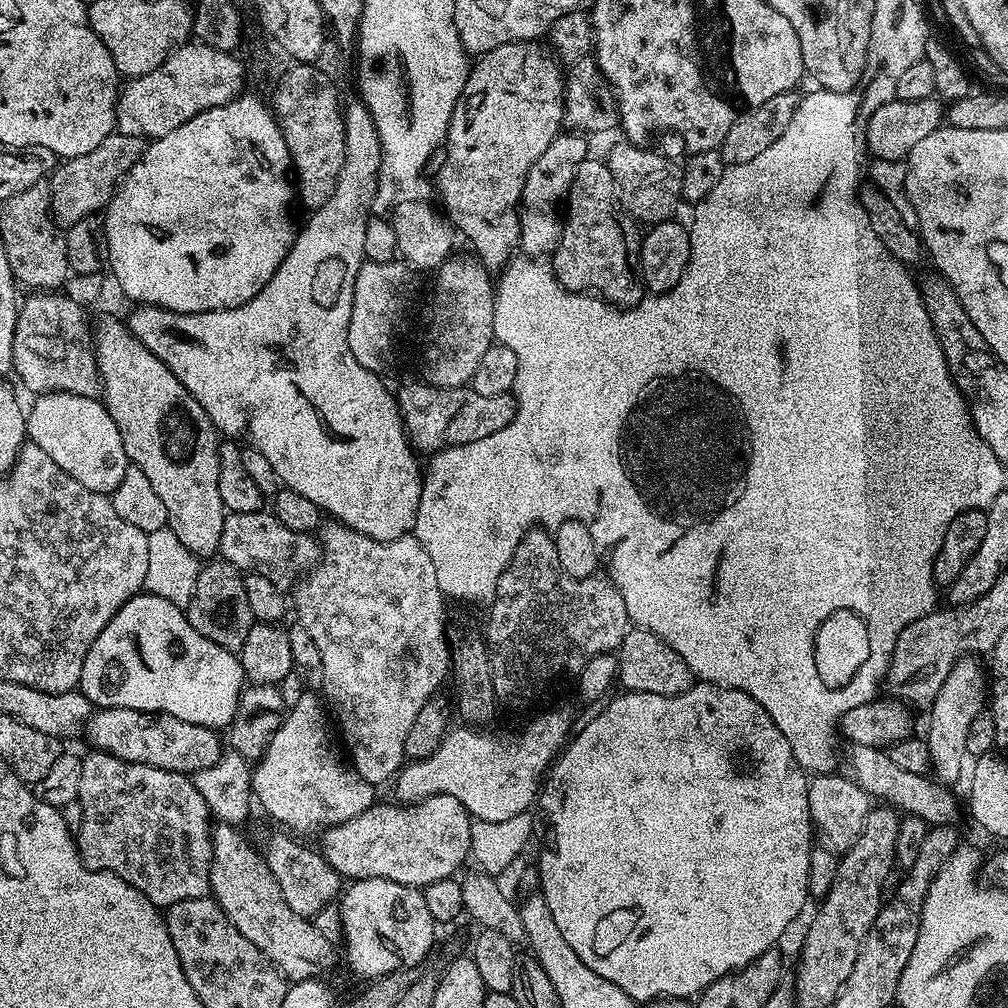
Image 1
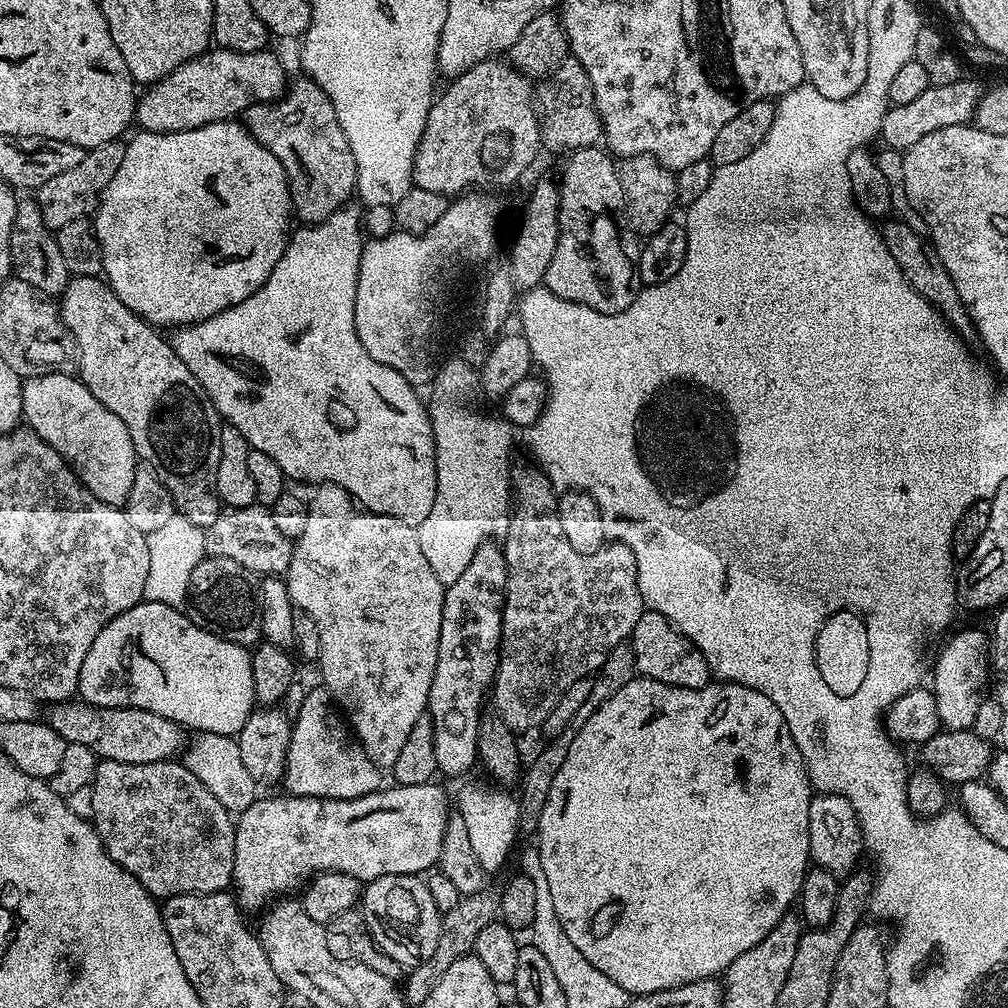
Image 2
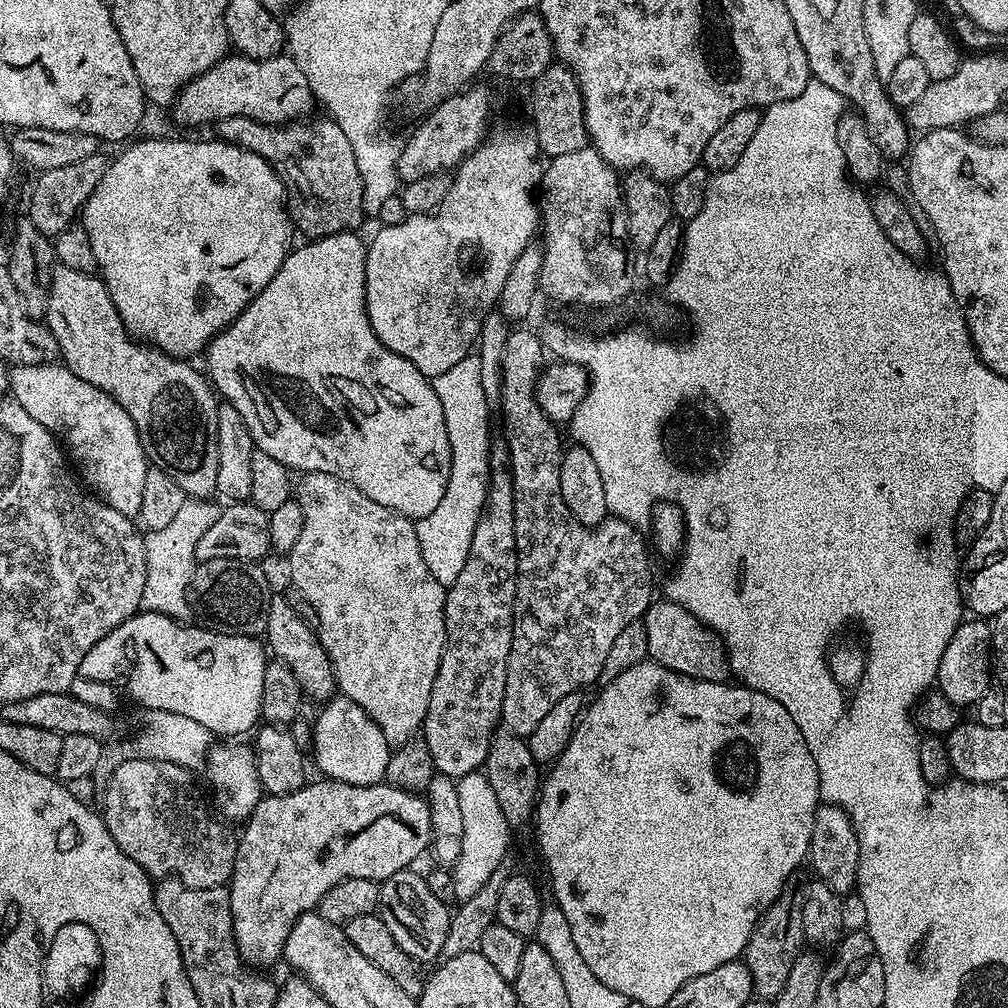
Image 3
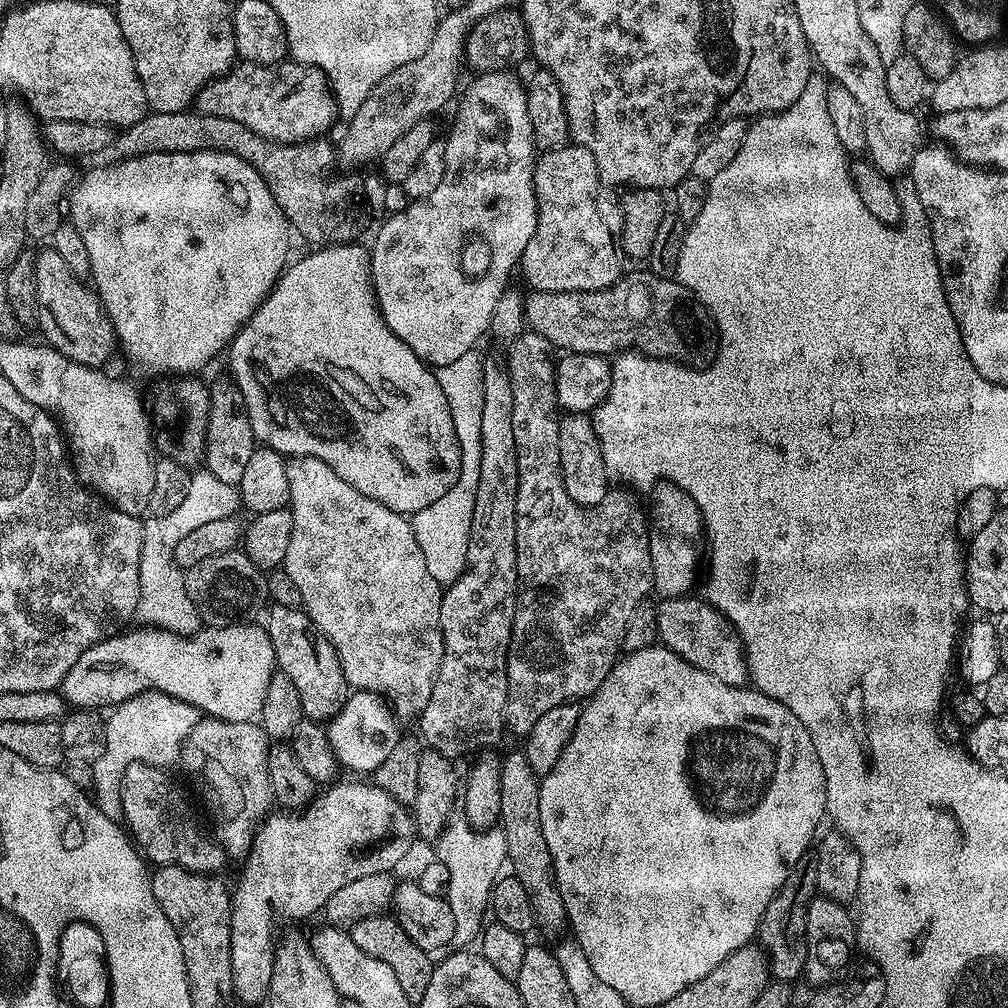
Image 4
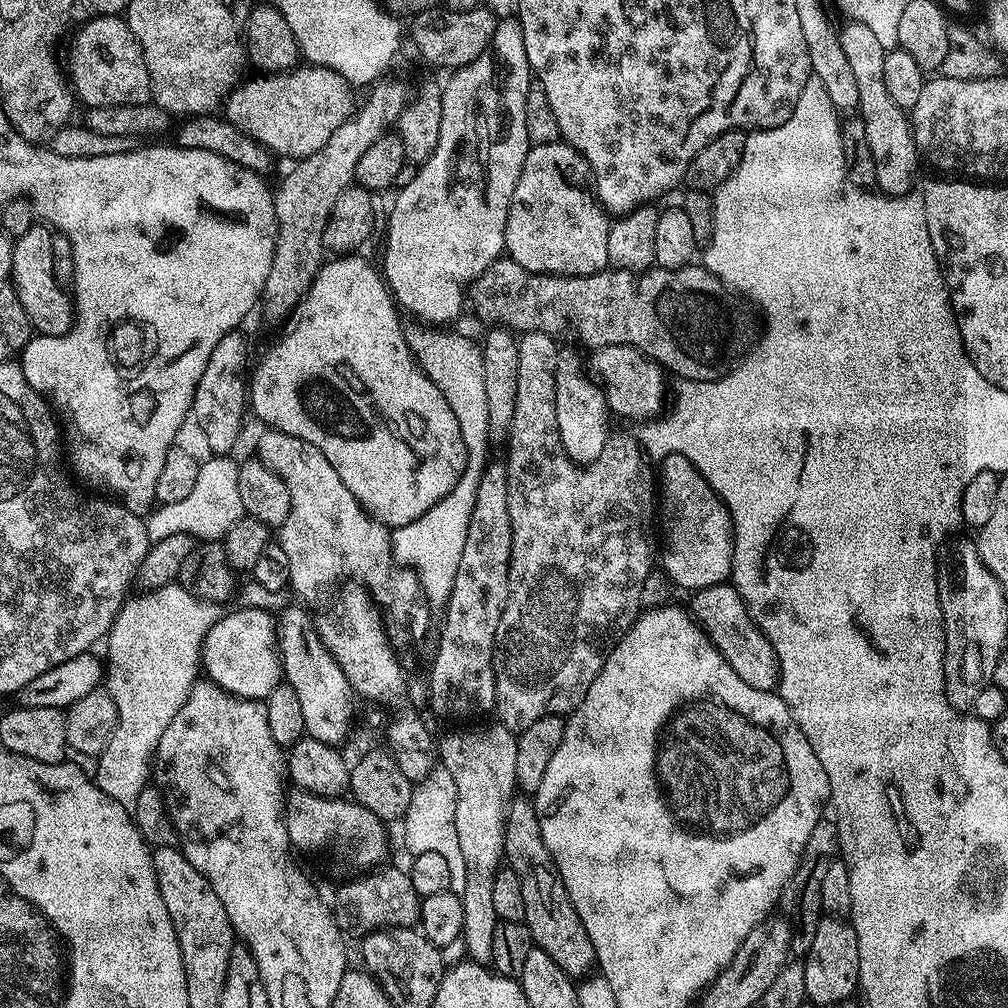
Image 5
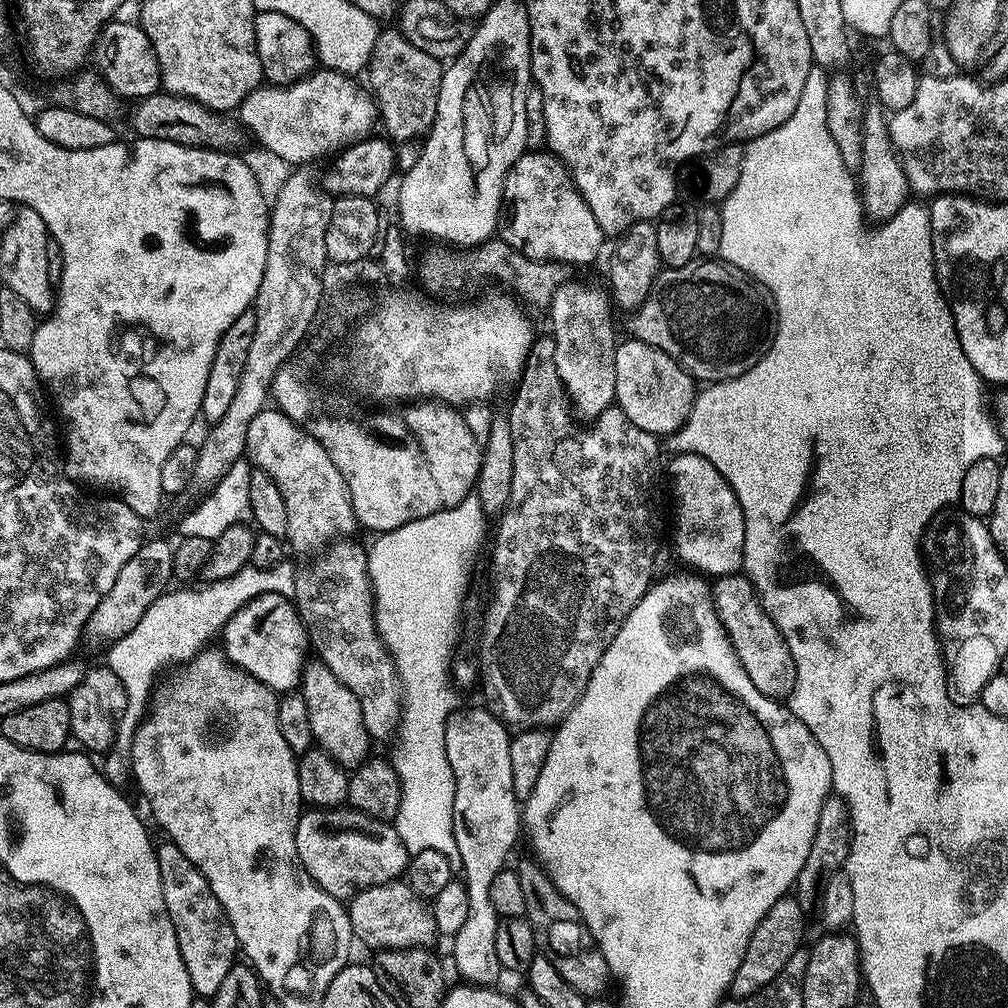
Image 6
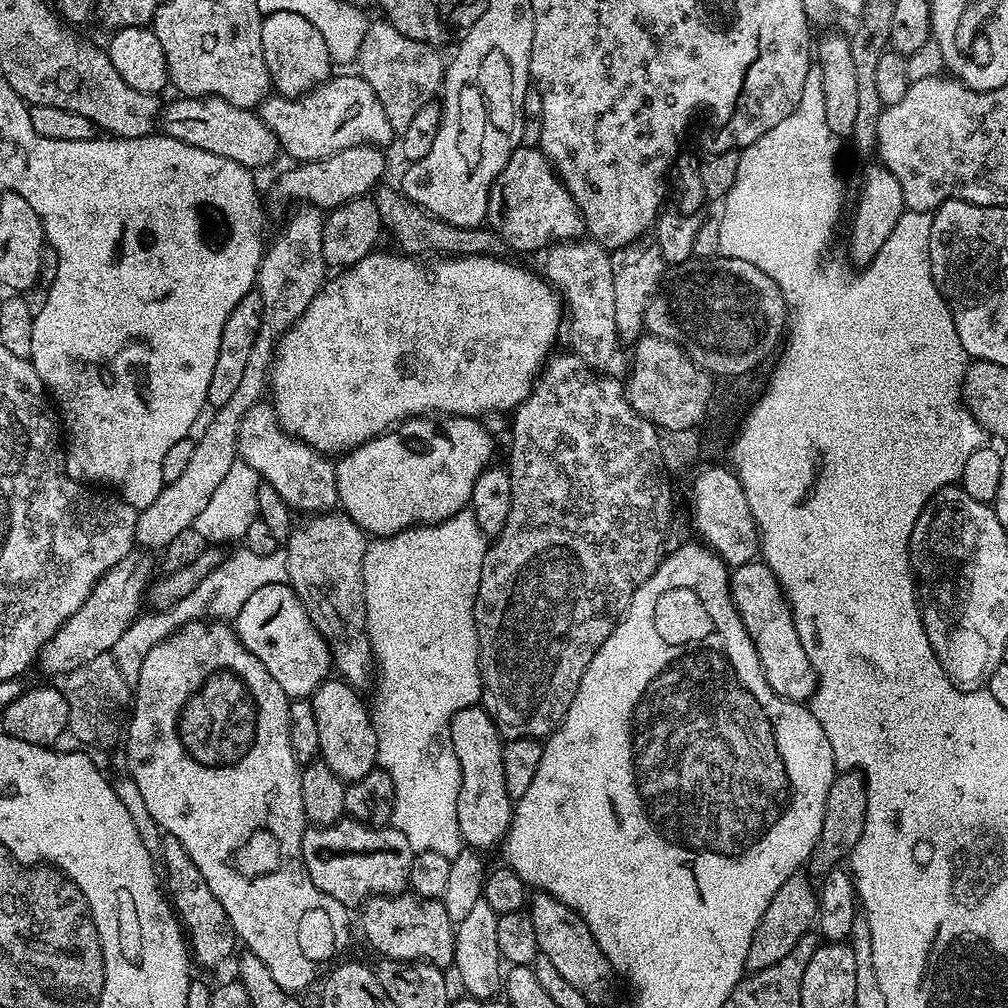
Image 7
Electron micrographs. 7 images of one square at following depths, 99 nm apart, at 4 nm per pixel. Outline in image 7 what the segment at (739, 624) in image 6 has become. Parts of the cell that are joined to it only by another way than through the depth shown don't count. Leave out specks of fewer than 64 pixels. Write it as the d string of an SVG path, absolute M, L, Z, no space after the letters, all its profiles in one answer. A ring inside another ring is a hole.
M753 562L732 568L730 583L732 585L732 601L736 603L740 620L744 624L746 634L752 640L754 650L760 659L760 668L764 671L764 678L772 693L793 702L811 701L812 693L816 691L816 671L810 666L810 658L806 658L806 650L802 650L798 632L794 630L792 610L788 606L787 600L784 599L784 592L780 588L780 583L776 581L776 575L769 570L767 564Z

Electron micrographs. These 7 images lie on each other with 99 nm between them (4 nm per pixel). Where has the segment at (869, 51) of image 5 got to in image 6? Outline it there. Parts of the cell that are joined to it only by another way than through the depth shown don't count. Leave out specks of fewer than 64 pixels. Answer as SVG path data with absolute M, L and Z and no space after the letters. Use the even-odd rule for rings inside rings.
M872 102L864 110L864 137L862 138L862 167L858 173L858 191L869 217L888 219L910 200L910 189L901 156L892 141L888 129L889 113L879 104Z

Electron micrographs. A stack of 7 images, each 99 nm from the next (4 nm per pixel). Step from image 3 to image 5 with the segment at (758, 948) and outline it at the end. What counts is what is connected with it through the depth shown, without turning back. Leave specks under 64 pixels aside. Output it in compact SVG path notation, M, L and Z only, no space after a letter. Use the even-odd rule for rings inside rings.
M821 822L814 826L814 831L810 838L806 838L806 846L800 855L800 864L794 870L790 882L780 892L779 911L783 919L787 921L792 928L792 937L790 938L791 955L796 958L802 958L810 950L810 942L814 942L814 930L818 922L822 919L822 909L820 899L822 898L822 877L826 870L832 864L832 861L838 856L838 841L836 838L836 826L832 822Z

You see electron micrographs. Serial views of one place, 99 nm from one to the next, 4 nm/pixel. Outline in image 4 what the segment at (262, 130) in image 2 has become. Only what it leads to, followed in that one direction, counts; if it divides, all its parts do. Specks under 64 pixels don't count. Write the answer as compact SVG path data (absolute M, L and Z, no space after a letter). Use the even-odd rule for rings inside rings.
M185 110L183 112L154 112L149 111L147 116L134 122L129 128L117 131L113 135L110 146L102 146L102 150L94 150L82 158L85 169L105 168L111 164L120 164L124 160L142 158L146 154L162 154L163 152L225 152L242 158L242 162L250 162L258 174L270 186L270 194L274 194L274 202L286 214L289 225L295 235L300 236L306 243L316 248L327 248L333 244L351 244L359 241L360 223L364 220L364 212L356 201L356 196L364 192L360 180L356 176L336 176L331 180L328 177L328 167L337 163L338 156L327 144L327 139L317 138L304 140L300 144L273 144L272 141L254 134L242 122L234 122L234 118L218 118L214 114L206 114L199 110Z

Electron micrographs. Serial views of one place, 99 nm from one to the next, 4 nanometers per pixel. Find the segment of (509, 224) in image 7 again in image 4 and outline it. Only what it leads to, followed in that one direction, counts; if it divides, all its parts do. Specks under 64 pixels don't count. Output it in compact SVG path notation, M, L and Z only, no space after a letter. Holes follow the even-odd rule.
M565 146L555 148L549 152L540 152L536 157L536 166L532 169L532 181L534 182L534 194L536 195L536 229L534 230L530 242L526 242L526 250L520 255L518 265L519 271L524 271L524 280L533 292L593 292L608 288L614 282L618 282L620 277L625 275L626 257L624 247L620 239L622 238L622 214L620 205L615 199L608 197L609 189L598 174L598 162L594 162L594 154L590 150L579 146Z

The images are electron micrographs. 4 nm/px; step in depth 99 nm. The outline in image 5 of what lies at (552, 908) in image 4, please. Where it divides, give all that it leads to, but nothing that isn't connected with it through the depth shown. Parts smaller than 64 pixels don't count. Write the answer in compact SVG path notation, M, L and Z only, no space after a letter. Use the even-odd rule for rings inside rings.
M516 794L506 810L504 860L507 867L517 874L519 885L522 886L525 906L523 924L532 932L533 945L546 950L546 954L550 954L550 958L562 966L567 976L587 977L596 963L590 934L586 934L586 926L582 926L582 918L578 918L578 910L574 910L570 894L566 894L562 874L558 874L558 866L550 850L546 842L542 842L542 826L538 826L536 805L524 794Z

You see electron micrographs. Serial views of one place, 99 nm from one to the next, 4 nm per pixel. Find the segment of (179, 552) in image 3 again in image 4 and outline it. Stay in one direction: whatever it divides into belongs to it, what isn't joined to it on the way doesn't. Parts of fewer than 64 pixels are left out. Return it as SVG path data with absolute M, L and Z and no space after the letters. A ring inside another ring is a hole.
M200 480L200 484L196 484L196 488L190 489L192 492L186 490L186 498L175 510L170 510L170 514L165 516L149 515L143 521L142 558L138 570L140 597L135 615L135 619L141 625L165 628L168 632L178 632L187 637L200 631L202 617L200 611L194 606L194 602L184 600L187 595L186 586L183 575L172 560L172 551L176 545L172 536L180 537L180 532L184 532L184 512L216 512L216 508L239 509L241 507L239 491L228 492L226 482L208 484L208 480Z

